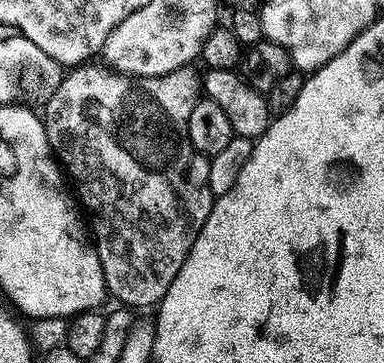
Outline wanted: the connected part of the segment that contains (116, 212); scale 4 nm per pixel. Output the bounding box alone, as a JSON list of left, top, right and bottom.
[44,65,215,309]

